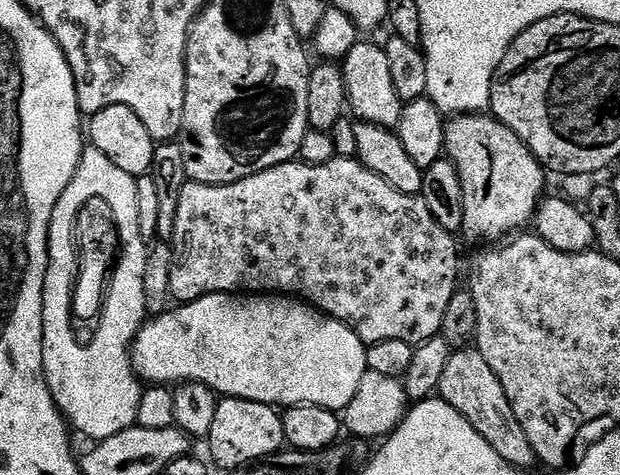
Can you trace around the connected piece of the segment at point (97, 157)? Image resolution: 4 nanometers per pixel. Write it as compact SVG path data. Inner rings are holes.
M88 148L80 158L78 168L74 172L74 180L62 192L61 199L54 206L54 216L50 218L50 232L48 233L48 267L44 277L44 291L42 292L42 364L46 384L50 388L52 398L56 401L56 407L70 423L71 429L77 435L85 434L92 438L93 443L106 440L110 436L118 436L118 432L126 432L126 428L136 425L138 416L138 404L142 400L144 390L141 379L132 368L132 343L136 340L136 334L146 321L148 309L146 308L146 260L148 259L149 243L138 229L138 188L136 179L130 176L130 172L122 172L103 152ZM93 194L109 199L115 207L119 222L122 224L123 233L126 235L126 260L120 265L118 277L118 292L110 303L107 313L98 323L100 331L96 339L89 346L83 346L76 339L72 331L72 315L74 309L71 306L69 295L71 279L71 255L72 255L72 229L75 224L76 210Z

